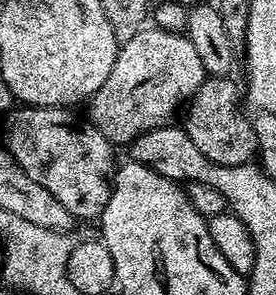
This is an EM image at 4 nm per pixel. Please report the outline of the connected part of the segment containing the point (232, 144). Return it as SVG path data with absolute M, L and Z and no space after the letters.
M209 77L206 78L205 84L193 95L191 104L187 112L189 116L183 120L185 132L195 141L195 149L203 153L211 161L219 165L243 165L244 163L253 163L255 156L258 154L257 134L253 128L252 118L243 106L243 95L237 92L237 87L232 83L229 77Z

